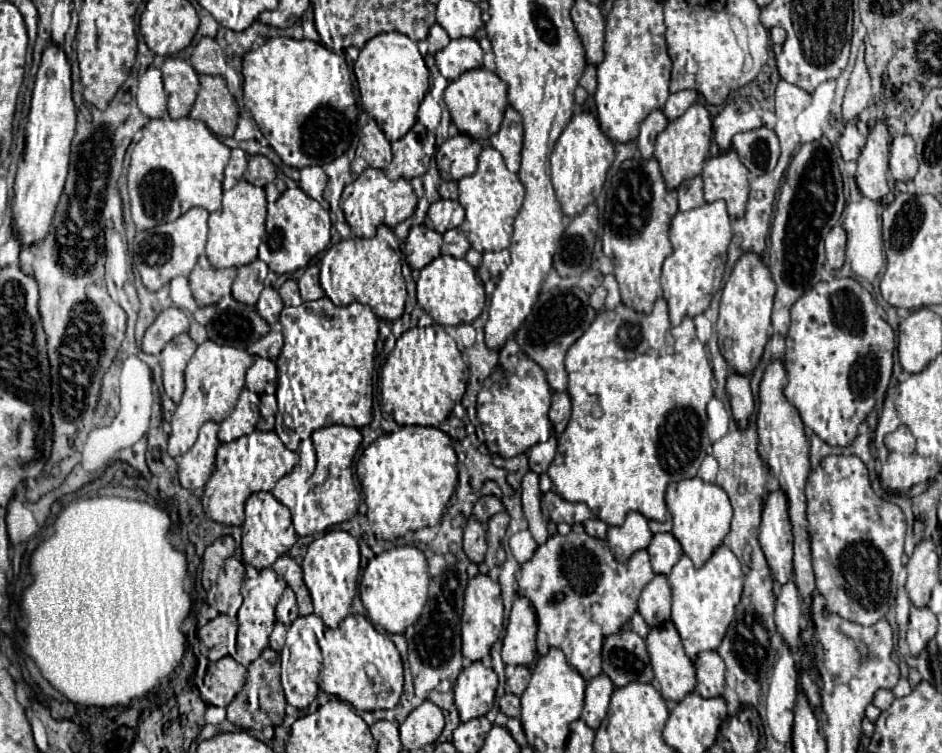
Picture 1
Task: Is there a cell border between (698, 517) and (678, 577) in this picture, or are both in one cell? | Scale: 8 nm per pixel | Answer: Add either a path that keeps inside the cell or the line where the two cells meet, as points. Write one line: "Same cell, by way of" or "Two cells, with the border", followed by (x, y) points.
Two cells, with the border (684, 553), (687, 553), (687, 556), (691, 558), (695, 568), (700, 568), (700, 565), (703, 565), (723, 543)

